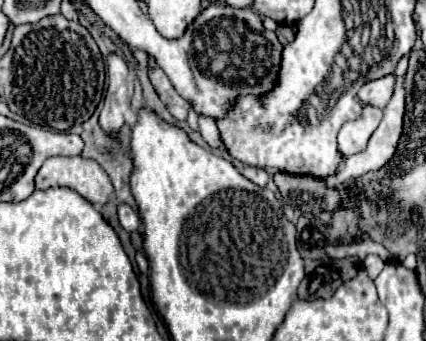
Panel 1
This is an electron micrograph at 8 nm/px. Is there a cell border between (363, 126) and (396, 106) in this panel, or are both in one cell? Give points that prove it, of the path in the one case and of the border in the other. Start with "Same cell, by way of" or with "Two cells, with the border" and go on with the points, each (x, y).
Two cells, with the border (344, 157), (359, 153), (365, 149), (372, 133), (380, 124), (383, 110)

